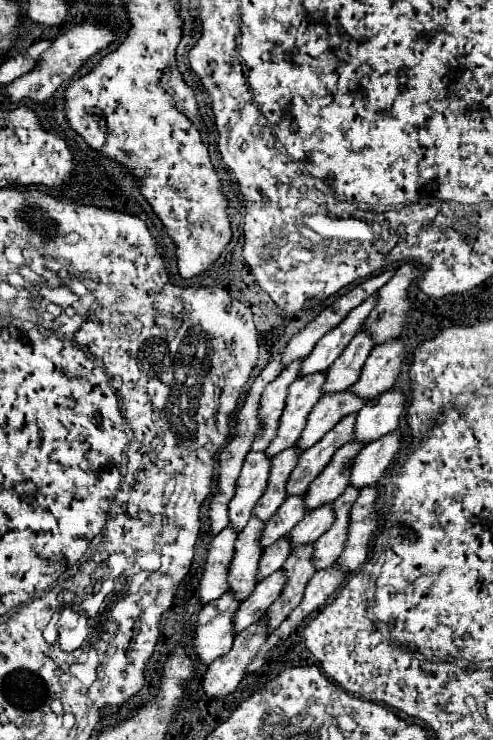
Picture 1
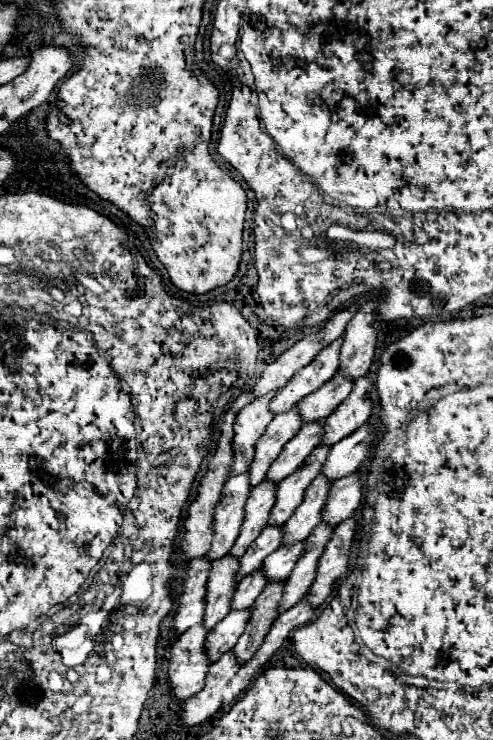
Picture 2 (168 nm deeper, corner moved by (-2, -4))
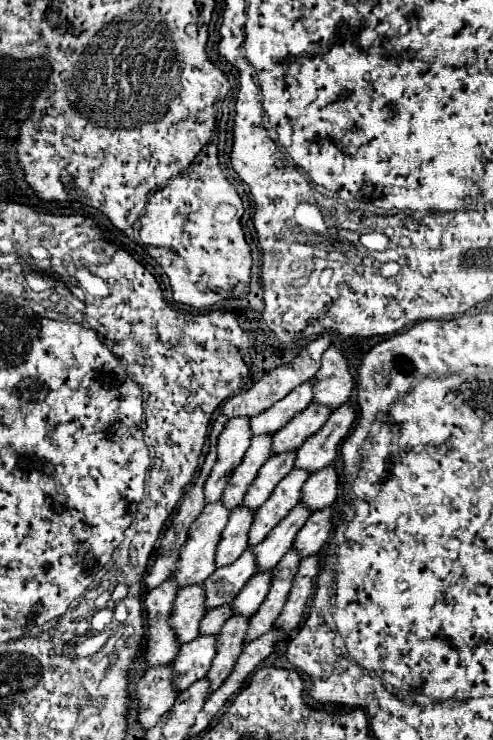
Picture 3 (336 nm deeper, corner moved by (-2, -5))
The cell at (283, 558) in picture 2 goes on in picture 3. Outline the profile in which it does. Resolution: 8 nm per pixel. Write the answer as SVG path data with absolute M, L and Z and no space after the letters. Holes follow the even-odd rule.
M268 571L268 573L256 573L256 575L250 577L250 581L244 585L244 589L240 589L240 593L230 603L232 605L232 615L252 617L252 613L256 613L256 609L260 607L260 603L268 595L270 575L272 573Z

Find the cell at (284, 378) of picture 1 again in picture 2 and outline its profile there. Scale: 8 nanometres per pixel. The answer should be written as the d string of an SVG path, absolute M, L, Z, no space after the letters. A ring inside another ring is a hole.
M268 392L254 402L250 402L244 410L240 410L236 424L234 424L234 454L236 462L232 468L232 474L246 472L254 460L256 442L264 434L266 426L272 422L274 414L270 410L270 402L276 396L276 392Z

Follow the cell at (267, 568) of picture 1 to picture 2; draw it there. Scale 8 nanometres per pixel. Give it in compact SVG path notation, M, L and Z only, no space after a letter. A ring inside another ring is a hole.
M258 568L250 574L246 574L236 590L236 600L232 600L232 610L242 610L242 608L250 608L254 604L254 600L260 596L260 592L264 590L264 586L268 584L268 578L264 576L264 570Z

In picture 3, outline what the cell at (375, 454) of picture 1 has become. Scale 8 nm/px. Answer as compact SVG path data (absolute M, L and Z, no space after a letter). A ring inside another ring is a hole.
M332 507L322 509L320 513L312 513L304 527L296 533L292 549L298 551L300 557L314 555L322 549L332 533Z

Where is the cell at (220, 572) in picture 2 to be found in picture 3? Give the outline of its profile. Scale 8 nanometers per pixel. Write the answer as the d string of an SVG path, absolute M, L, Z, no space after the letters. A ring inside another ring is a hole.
M192 585L192 589L180 589L170 611L170 625L178 643L188 643L198 637L198 625L204 617L204 587Z

